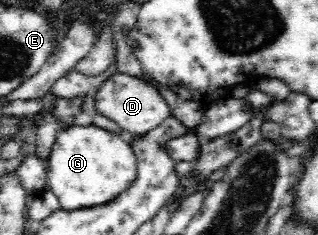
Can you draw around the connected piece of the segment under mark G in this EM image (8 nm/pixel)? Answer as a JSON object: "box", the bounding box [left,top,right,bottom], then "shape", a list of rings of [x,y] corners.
{"box":[47,124,137,211],"shape":[[[94,124],[60,130],[48,157],[47,187],[58,198],[64,211],[111,204],[136,181],[137,158],[130,140]]]}

